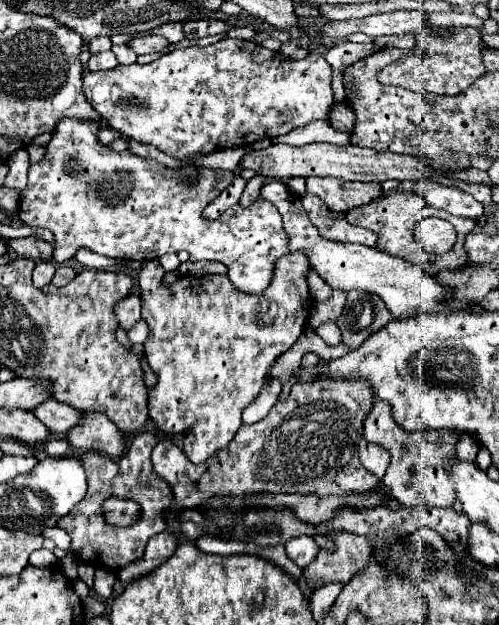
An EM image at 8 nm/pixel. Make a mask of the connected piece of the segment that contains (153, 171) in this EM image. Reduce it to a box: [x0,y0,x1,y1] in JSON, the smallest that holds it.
[18,120,288,294]

